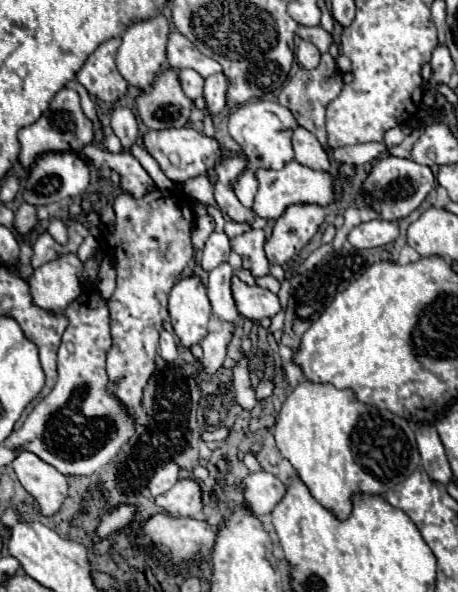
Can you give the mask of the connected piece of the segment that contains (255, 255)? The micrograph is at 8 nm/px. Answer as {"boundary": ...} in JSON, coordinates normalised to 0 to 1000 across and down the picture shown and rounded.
{"boundary":[[[537,389],[502,405],[502,416],[515,429],[546,436],[550,443],[546,459],[555,470],[590,463],[585,439],[576,429],[576,409],[581,409],[581,395],[572,389]]]}

